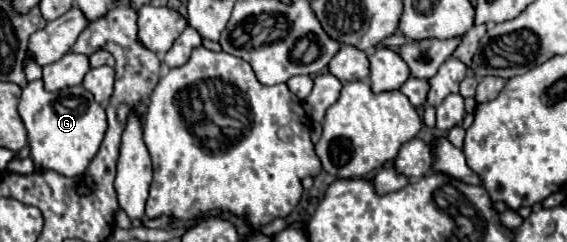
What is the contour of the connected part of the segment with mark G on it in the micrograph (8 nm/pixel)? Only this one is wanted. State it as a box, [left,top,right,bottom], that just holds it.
[19,80,105,176]

